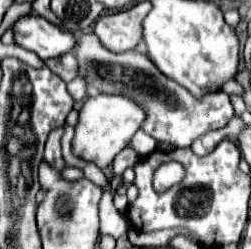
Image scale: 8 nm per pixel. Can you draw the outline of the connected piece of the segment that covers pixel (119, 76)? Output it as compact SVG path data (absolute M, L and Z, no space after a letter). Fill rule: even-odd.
M75 33L77 39L77 63L79 63L79 75L85 79L87 89L107 93L107 95L125 95L133 99L133 103L141 105L145 111L145 123L141 123L141 129L151 135L159 143L171 143L175 147L191 147L191 143L205 135L207 131L221 129L229 123L233 117L233 105L227 93L217 91L205 95L205 99L197 101L185 87L179 83L167 79L157 71L153 61L139 53L113 53L105 49L95 33Z

